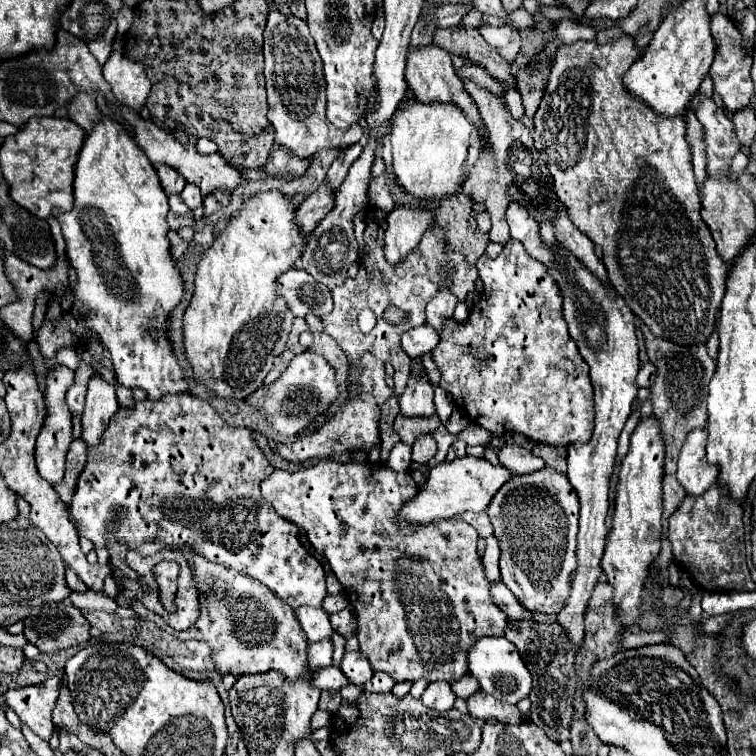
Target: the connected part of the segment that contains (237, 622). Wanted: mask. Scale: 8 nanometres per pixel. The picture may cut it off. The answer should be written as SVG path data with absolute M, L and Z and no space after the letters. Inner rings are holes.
M184 547L184 555L188 557L194 569L194 579L200 589L202 613L188 631L174 631L174 637L198 639L208 643L212 647L214 663L222 673L244 675L268 673L274 669L286 675L290 681L300 681L302 677L308 677L310 683L320 691L340 691L342 687L350 685L350 681L346 681L346 675L342 675L338 667L326 667L308 673L308 637L306 633L302 633L294 611L284 601L274 597L268 587L258 585L258 581L242 573L234 573L232 569L226 569L218 563L210 563L204 557L196 555L192 549ZM204 607L208 611L208 617L204 617Z

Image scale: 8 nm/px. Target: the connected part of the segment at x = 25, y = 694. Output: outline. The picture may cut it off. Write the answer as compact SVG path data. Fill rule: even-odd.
M56 671L56 675L48 677L40 685L12 689L4 695L6 705L10 709L14 709L14 713L20 717L20 721L24 725L28 725L44 741L48 741L54 731L52 709L58 699L58 683L60 683L62 675L64 675L62 671Z

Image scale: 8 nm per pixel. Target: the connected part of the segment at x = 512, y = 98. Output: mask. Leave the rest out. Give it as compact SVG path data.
M508 91L506 93L506 103L508 103L508 109L510 109L512 117L518 119L518 121L522 121L522 117L524 117L524 105L520 101L520 93L518 91Z

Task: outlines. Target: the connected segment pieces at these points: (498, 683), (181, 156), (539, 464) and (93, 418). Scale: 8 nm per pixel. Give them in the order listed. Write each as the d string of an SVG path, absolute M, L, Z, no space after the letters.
M482 637L468 653L470 673L480 681L480 689L500 701L518 703L530 695L532 673L526 669L518 649L506 637Z
M122 107L122 115L124 115L126 121L130 121L130 123L134 125L134 129L136 129L134 139L136 139L138 147L148 155L148 159L152 161L152 165L170 165L170 167L176 169L188 183L198 185L204 197L210 195L210 193L214 193L214 191L230 191L230 193L232 193L236 187L240 187L240 185L246 181L244 175L242 175L236 167L232 167L224 157L220 157L218 153L214 153L214 155L200 155L200 153L194 149L194 145L182 145L182 143L178 143L166 129L158 127L158 125L152 123L152 121L146 121L146 119L138 117L132 109Z
M504 445L498 453L500 463L510 469L514 475L526 475L526 473L534 473L538 469L544 469L544 461L540 457L536 457L532 451L526 451L518 445Z
M98 373L92 375L88 383L86 407L82 415L82 439L86 445L96 445L106 429L110 417L118 411L114 387Z

